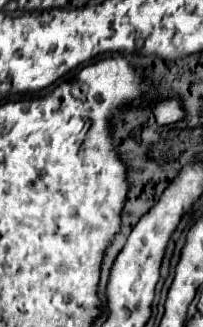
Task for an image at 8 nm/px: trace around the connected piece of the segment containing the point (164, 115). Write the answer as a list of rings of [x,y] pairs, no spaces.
[[[166,100],[154,106],[154,114],[156,114],[156,122],[158,124],[170,124],[182,118],[182,108],[178,108],[178,100]]]

